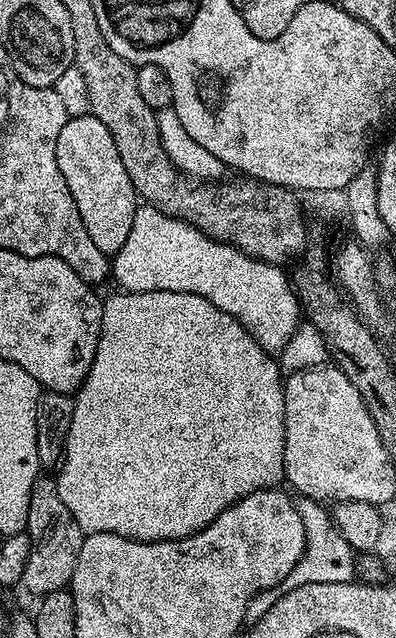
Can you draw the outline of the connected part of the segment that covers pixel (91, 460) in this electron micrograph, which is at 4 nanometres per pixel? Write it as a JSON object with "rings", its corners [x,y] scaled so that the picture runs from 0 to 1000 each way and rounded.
{"rings":[[[295,456],[295,464],[283,464],[275,470],[260,472],[253,486],[253,533],[240,545],[247,549],[247,563],[240,577],[232,578],[230,594],[222,594],[220,607],[205,614],[192,614],[182,630],[182,654],[172,669],[172,685],[162,690],[162,699],[172,704],[172,718],[164,732],[139,741],[136,751],[146,762],[146,774],[157,787],[167,787],[167,799],[197,818],[197,824],[215,837],[237,834],[278,834],[288,839],[313,840],[321,846],[351,846],[361,850],[391,846],[457,846],[472,840],[490,839],[492,834],[510,832],[561,799],[571,799],[586,790],[598,790],[616,777],[629,777],[649,765],[694,760],[717,743],[717,683],[677,683],[667,696],[657,690],[556,690],[545,683],[545,665],[505,646],[505,621],[495,614],[414,614],[414,527],[424,527],[424,539],[434,545],[495,545],[505,539],[505,527],[515,520],[545,520],[535,508],[545,502],[566,502],[566,489],[556,489],[551,480],[535,478],[520,467],[503,466],[490,459],[429,459],[429,458],[379,458],[343,459],[323,456]]]}

